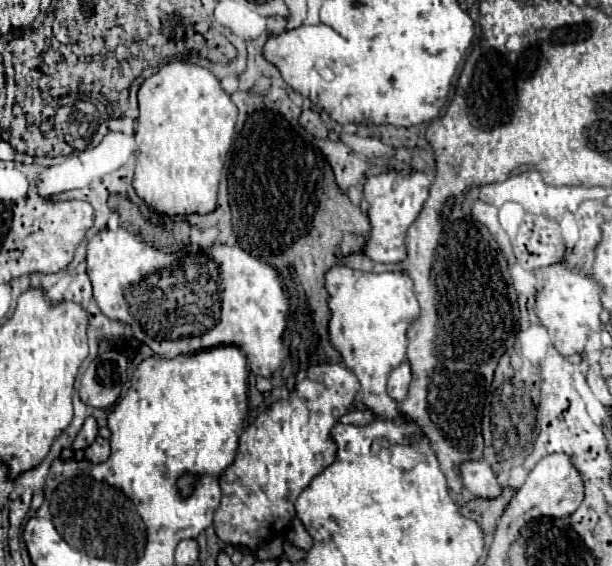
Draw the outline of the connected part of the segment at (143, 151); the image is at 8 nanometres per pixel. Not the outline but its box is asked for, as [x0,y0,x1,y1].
[132,62,238,216]

